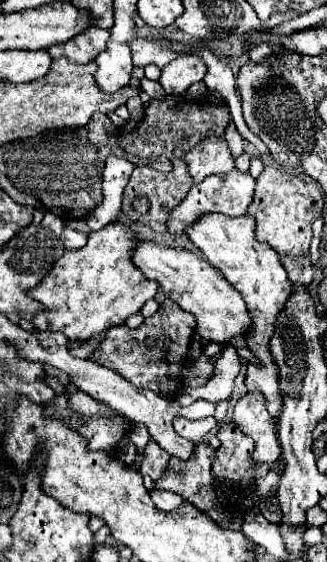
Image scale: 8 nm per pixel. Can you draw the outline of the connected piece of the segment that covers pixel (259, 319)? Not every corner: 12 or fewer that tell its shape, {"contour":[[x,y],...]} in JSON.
{"contour":[[205,215],[187,227],[203,257],[243,295],[263,367],[245,385],[281,411],[269,339],[293,291],[251,215]]}

